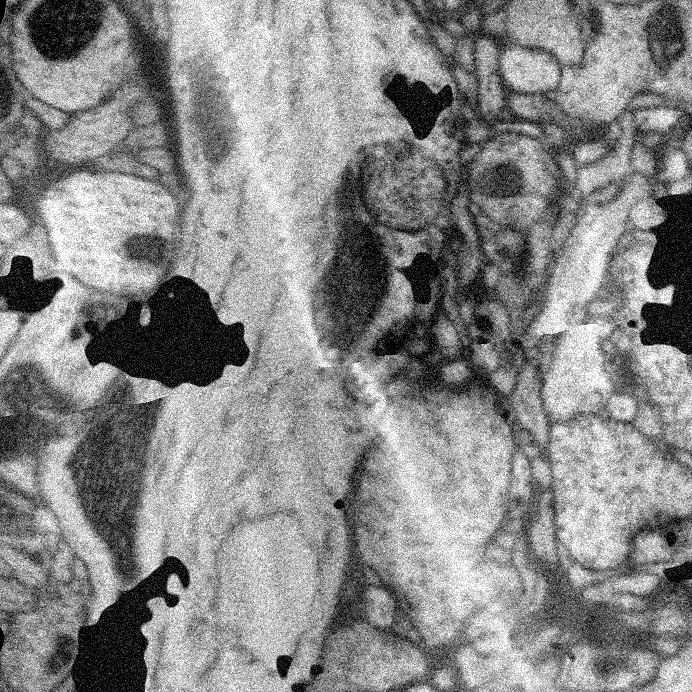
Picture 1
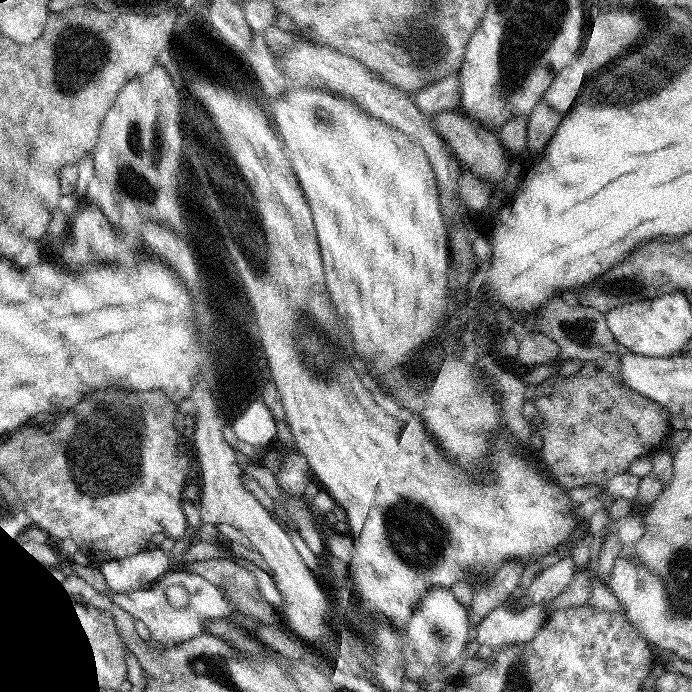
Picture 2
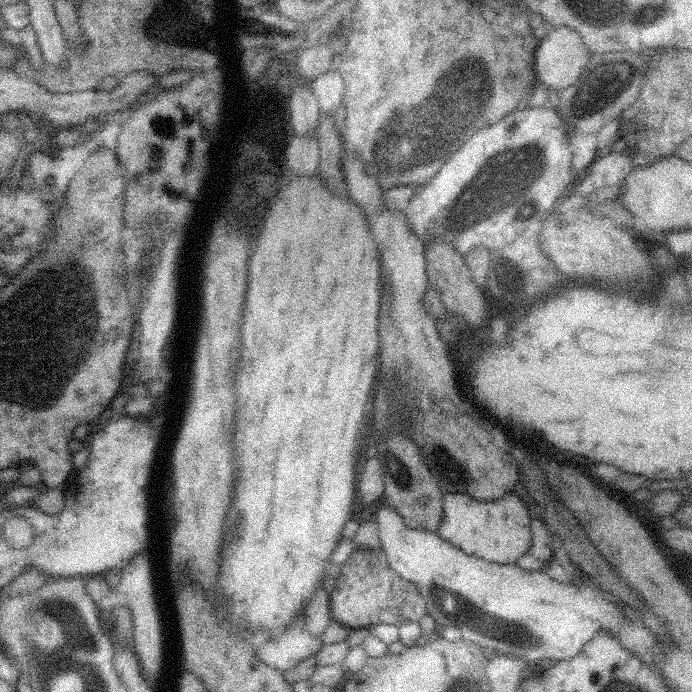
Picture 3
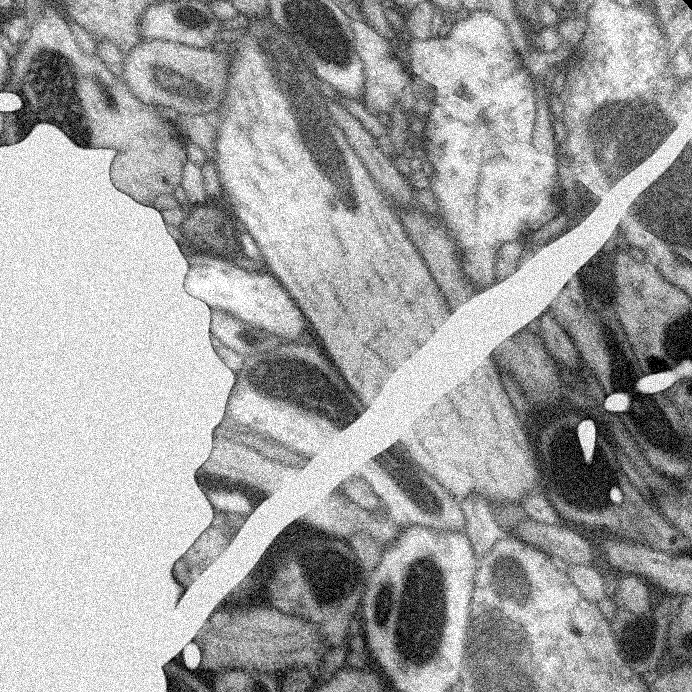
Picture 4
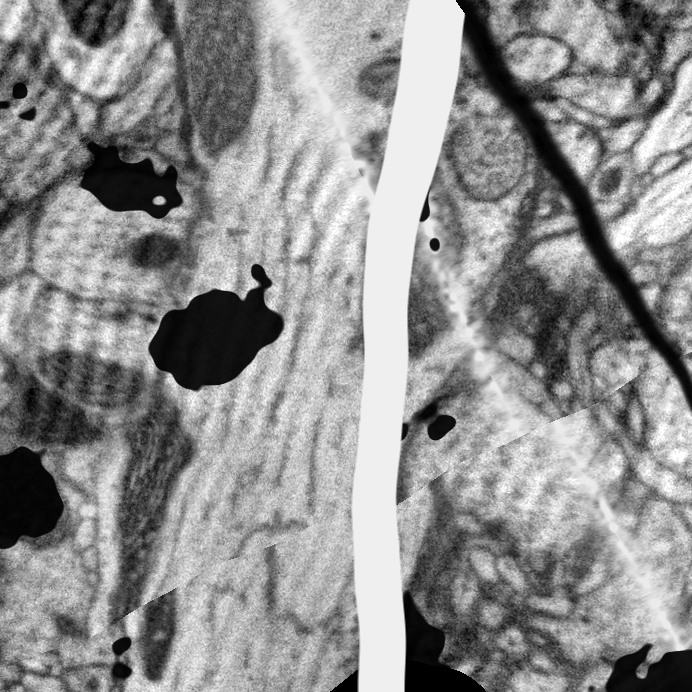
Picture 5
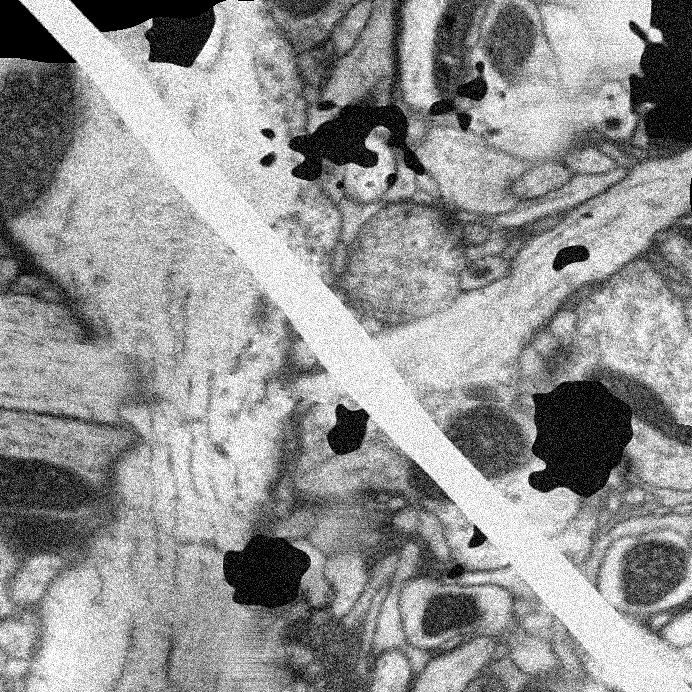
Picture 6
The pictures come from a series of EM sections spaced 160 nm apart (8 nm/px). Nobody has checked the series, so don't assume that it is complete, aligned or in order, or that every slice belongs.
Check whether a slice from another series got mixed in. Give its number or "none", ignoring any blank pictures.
none

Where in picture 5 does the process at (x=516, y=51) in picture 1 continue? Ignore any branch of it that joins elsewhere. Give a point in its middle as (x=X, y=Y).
(x=538, y=61)

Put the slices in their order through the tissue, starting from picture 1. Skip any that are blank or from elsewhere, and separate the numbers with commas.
1, 5, 6, 2, 3, 4

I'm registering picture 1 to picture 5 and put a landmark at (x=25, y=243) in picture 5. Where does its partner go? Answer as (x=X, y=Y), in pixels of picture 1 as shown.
(x=62, y=240)

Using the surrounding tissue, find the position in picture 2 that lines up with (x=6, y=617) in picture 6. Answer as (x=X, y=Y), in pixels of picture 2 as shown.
(x=111, y=183)

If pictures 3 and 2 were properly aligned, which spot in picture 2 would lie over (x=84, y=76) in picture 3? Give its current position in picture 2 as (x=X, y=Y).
(x=31, y=169)

